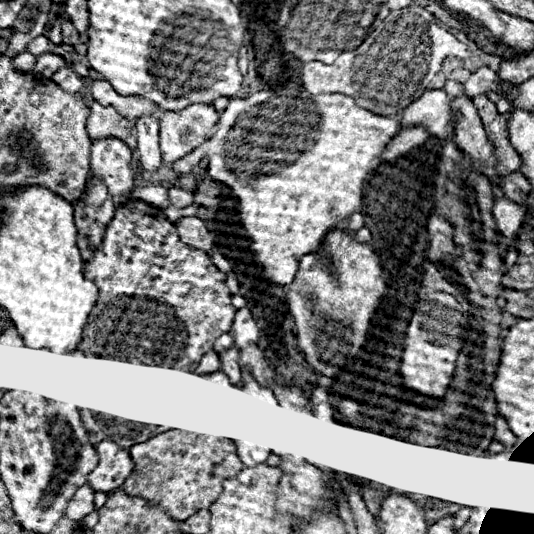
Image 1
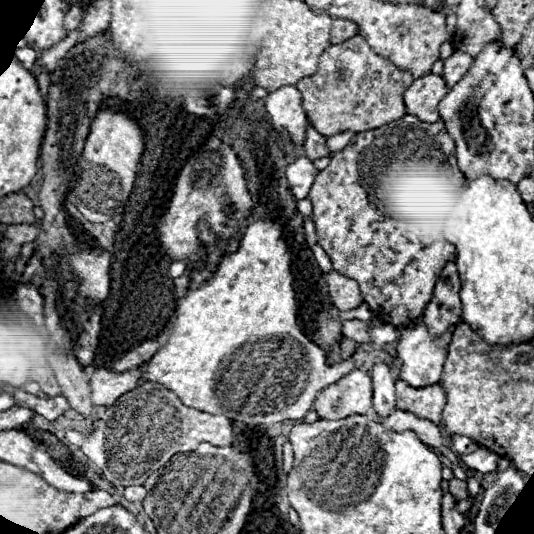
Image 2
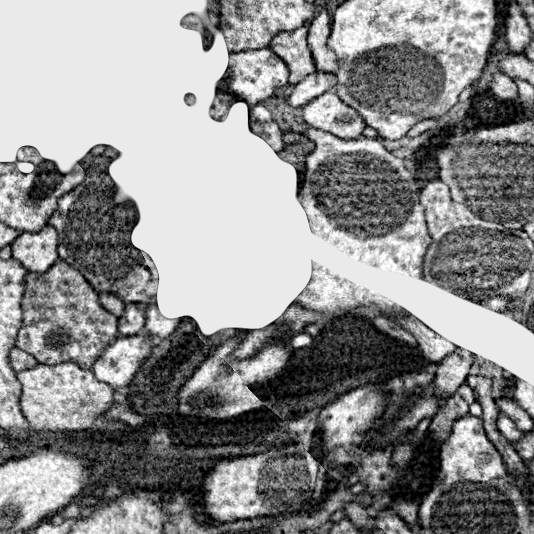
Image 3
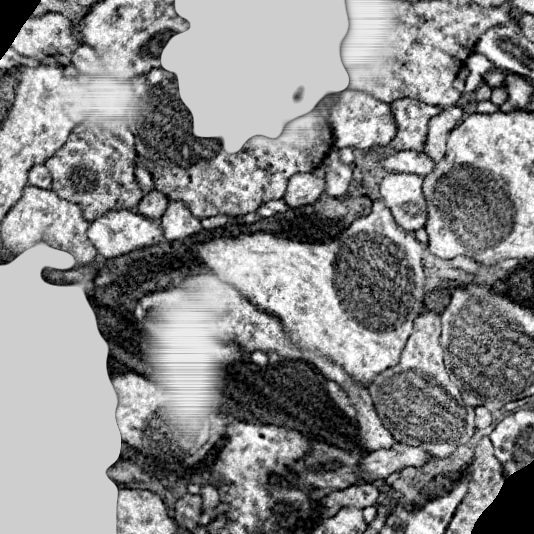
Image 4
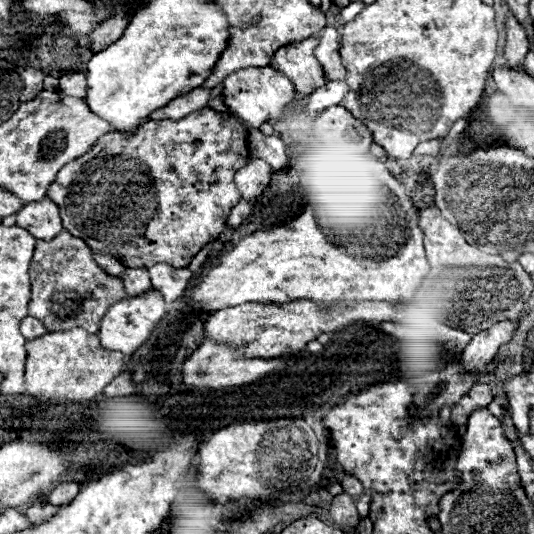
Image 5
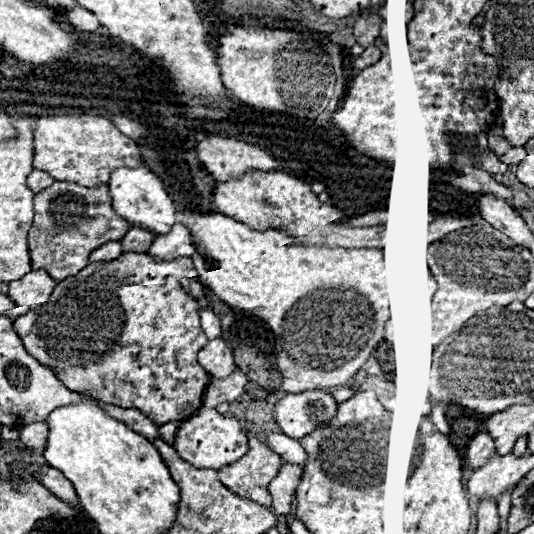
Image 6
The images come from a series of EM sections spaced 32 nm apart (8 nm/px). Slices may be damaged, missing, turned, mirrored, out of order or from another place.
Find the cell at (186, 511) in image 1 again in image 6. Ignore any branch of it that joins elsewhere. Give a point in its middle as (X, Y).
(69, 220)

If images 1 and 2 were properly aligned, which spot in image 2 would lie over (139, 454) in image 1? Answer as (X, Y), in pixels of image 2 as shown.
(397, 107)

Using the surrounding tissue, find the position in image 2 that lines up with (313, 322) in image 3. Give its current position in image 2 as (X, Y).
(186, 285)

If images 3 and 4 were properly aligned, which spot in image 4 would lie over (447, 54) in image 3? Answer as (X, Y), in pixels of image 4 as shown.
(527, 217)

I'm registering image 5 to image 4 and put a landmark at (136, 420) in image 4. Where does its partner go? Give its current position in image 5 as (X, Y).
(250, 468)

